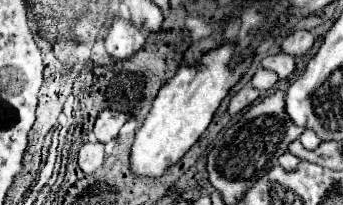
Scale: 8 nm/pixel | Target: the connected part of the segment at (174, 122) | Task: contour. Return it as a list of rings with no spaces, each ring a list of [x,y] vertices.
[[[227,42],[217,50],[209,50],[209,54],[205,54],[205,58],[201,58],[201,62],[195,62],[193,66],[181,64],[175,76],[159,88],[153,108],[147,114],[143,126],[137,130],[135,142],[131,146],[131,170],[135,174],[153,178],[161,176],[207,130],[221,100],[245,74],[245,66],[229,70],[229,58],[233,58],[233,50],[237,50],[237,42]]]

